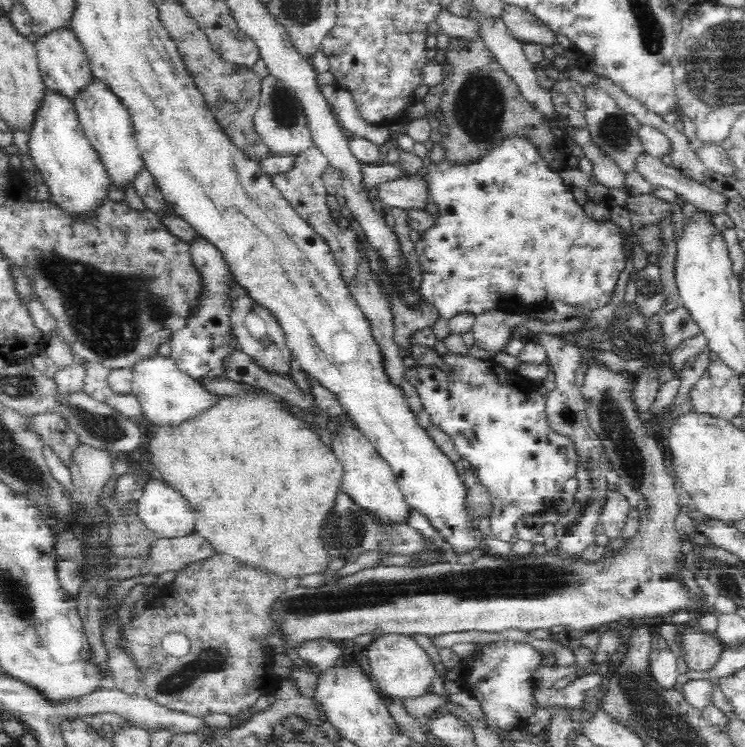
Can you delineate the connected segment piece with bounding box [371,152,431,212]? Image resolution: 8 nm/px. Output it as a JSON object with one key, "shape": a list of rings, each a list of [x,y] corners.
{"shape":[[[430,152],[423,160],[423,166],[416,176],[411,179],[392,179],[383,182],[378,186],[378,192],[372,197],[375,206],[385,212],[389,209],[422,208],[424,209],[424,200],[427,200],[426,187],[421,180],[421,176],[430,166]]]}

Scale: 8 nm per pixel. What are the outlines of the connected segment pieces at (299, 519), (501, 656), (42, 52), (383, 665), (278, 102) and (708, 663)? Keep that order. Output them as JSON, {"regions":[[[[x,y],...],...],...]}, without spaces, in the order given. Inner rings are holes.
{"regions":[[[[245,384],[242,392],[238,394],[228,395],[214,395],[212,404],[206,406],[202,412],[188,416],[186,420],[178,422],[178,424],[164,424],[156,428],[156,434],[150,440],[150,458],[152,458],[152,466],[161,474],[161,479],[167,482],[168,485],[179,492],[184,497],[189,506],[195,513],[195,532],[201,536],[206,537],[216,549],[216,552],[226,552],[240,563],[250,565],[252,567],[266,568],[274,574],[278,574],[290,582],[294,578],[304,577],[310,574],[327,574],[327,560],[326,552],[319,538],[319,531],[322,527],[324,518],[331,512],[334,505],[336,494],[341,490],[341,482],[343,477],[342,463],[337,459],[335,452],[326,446],[318,433],[316,433],[308,423],[300,420],[296,414],[290,412],[288,402],[282,397],[262,388],[260,386],[249,386]]],[[[502,638],[498,642],[478,642],[478,644],[474,644],[472,656],[460,657],[461,678],[459,682],[462,684],[462,690],[466,690],[481,702],[481,707],[487,717],[486,724],[491,729],[499,728],[511,731],[516,728],[516,724],[520,724],[520,728],[524,728],[526,720],[528,721],[539,707],[534,697],[533,676],[534,672],[541,667],[542,661],[541,652],[534,648],[530,642],[511,642],[508,638]]],[[[70,25],[51,30],[49,34],[34,40],[37,63],[43,84],[64,96],[74,98],[91,78],[88,57]]],[[[386,634],[374,639],[366,648],[367,664],[370,664],[371,678],[376,682],[378,694],[383,698],[408,700],[422,698],[432,692],[432,682],[436,676],[436,668],[428,654],[410,636],[402,634]]],[[[272,74],[261,78],[259,106],[253,116],[253,125],[258,137],[267,144],[273,154],[296,153],[298,155],[313,146],[305,122],[304,109],[296,97],[296,91]]],[[[684,626],[678,636],[685,648],[686,666],[698,672],[712,670],[725,649],[714,634],[704,633],[697,628]]]]}

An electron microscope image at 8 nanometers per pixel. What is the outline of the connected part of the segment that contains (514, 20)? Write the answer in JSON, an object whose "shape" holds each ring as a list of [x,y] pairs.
{"shape":[[[503,2],[500,19],[508,28],[508,33],[518,41],[524,43],[539,43],[551,47],[555,36],[536,16],[522,9],[520,6]]]}

